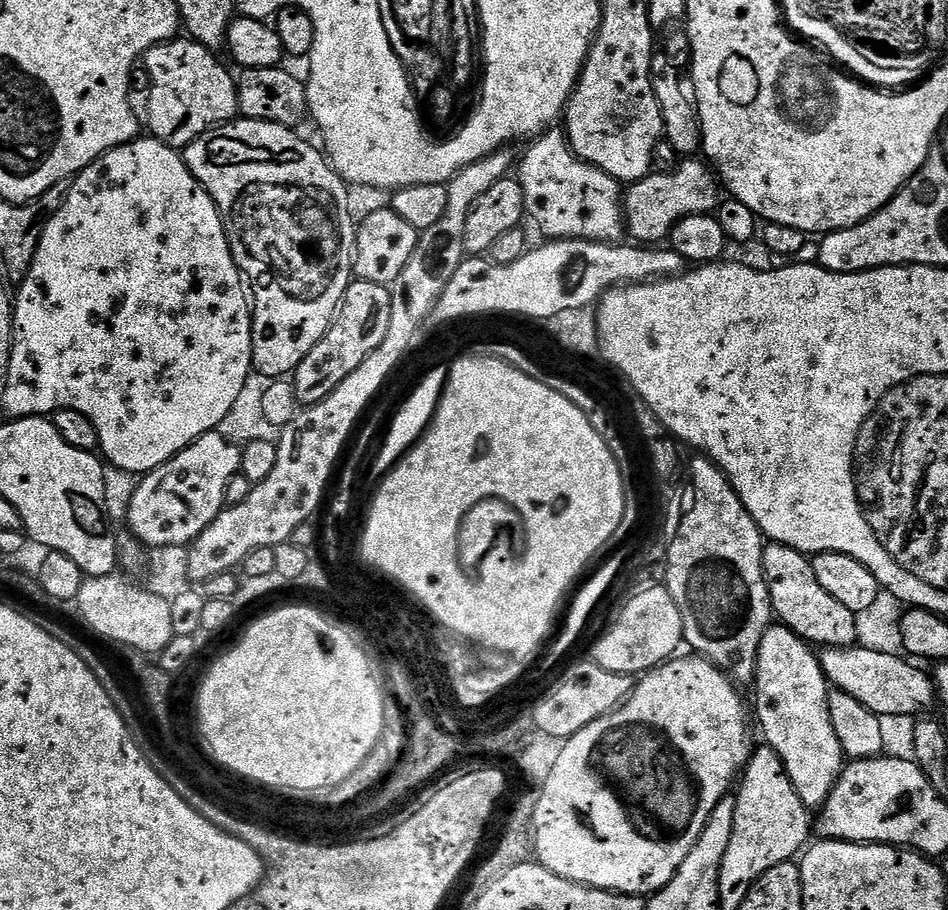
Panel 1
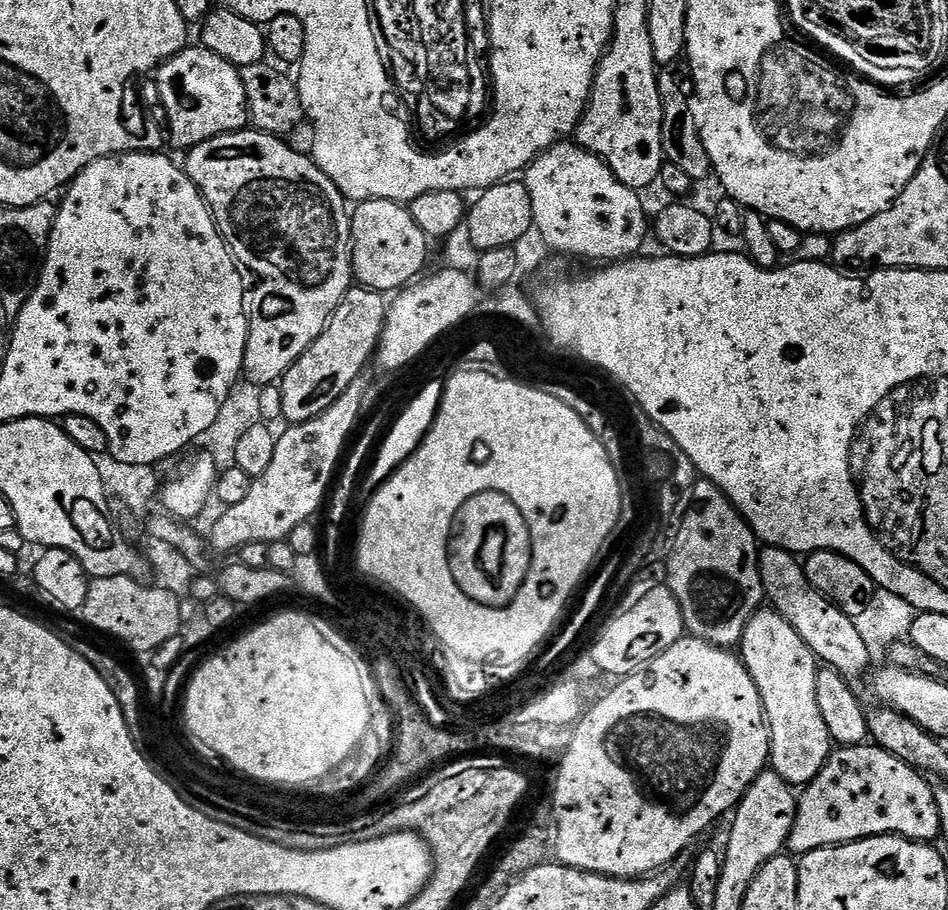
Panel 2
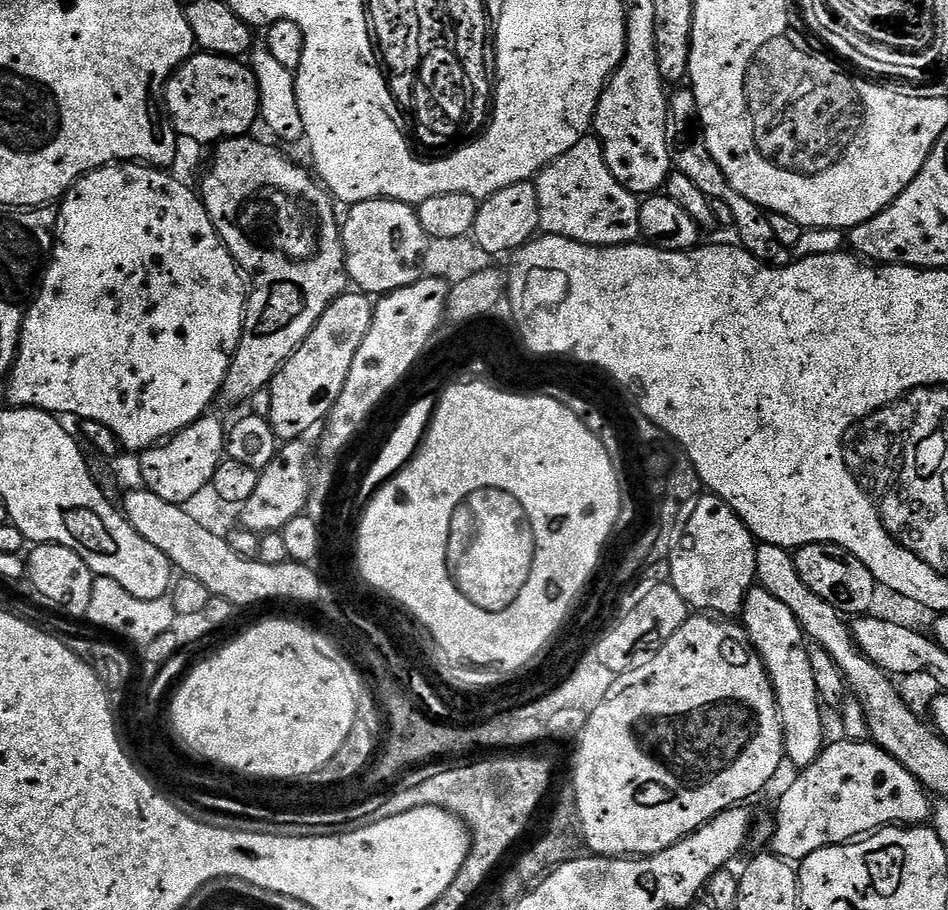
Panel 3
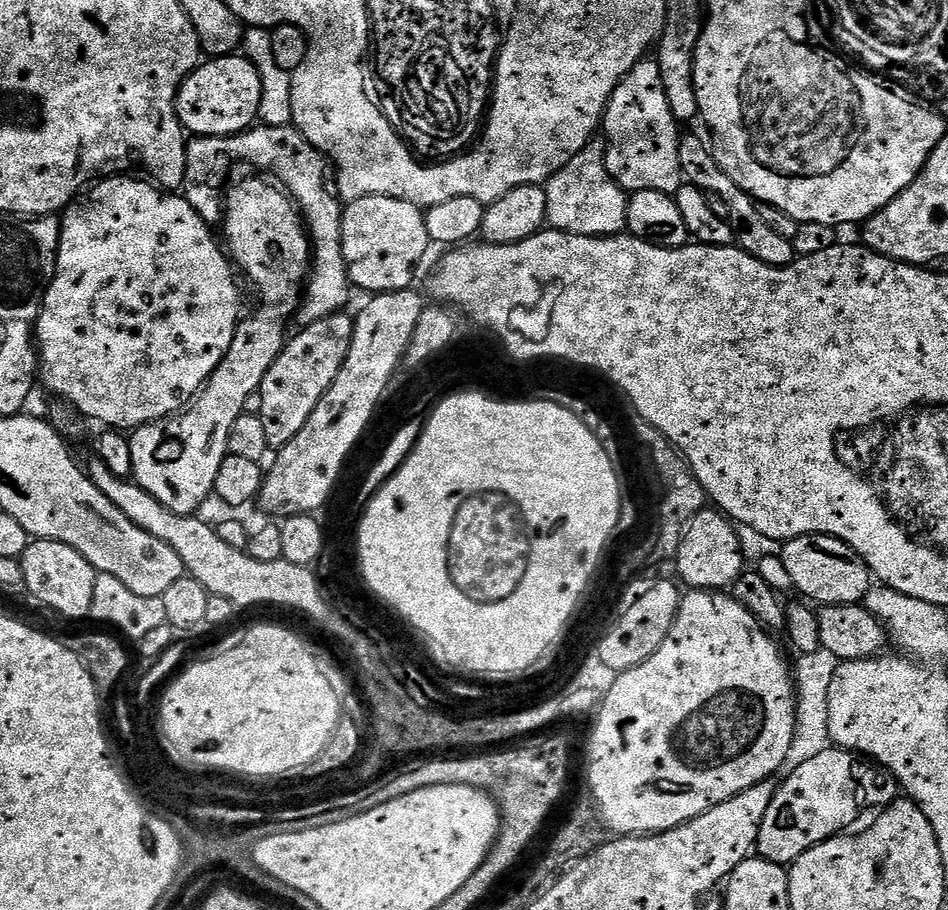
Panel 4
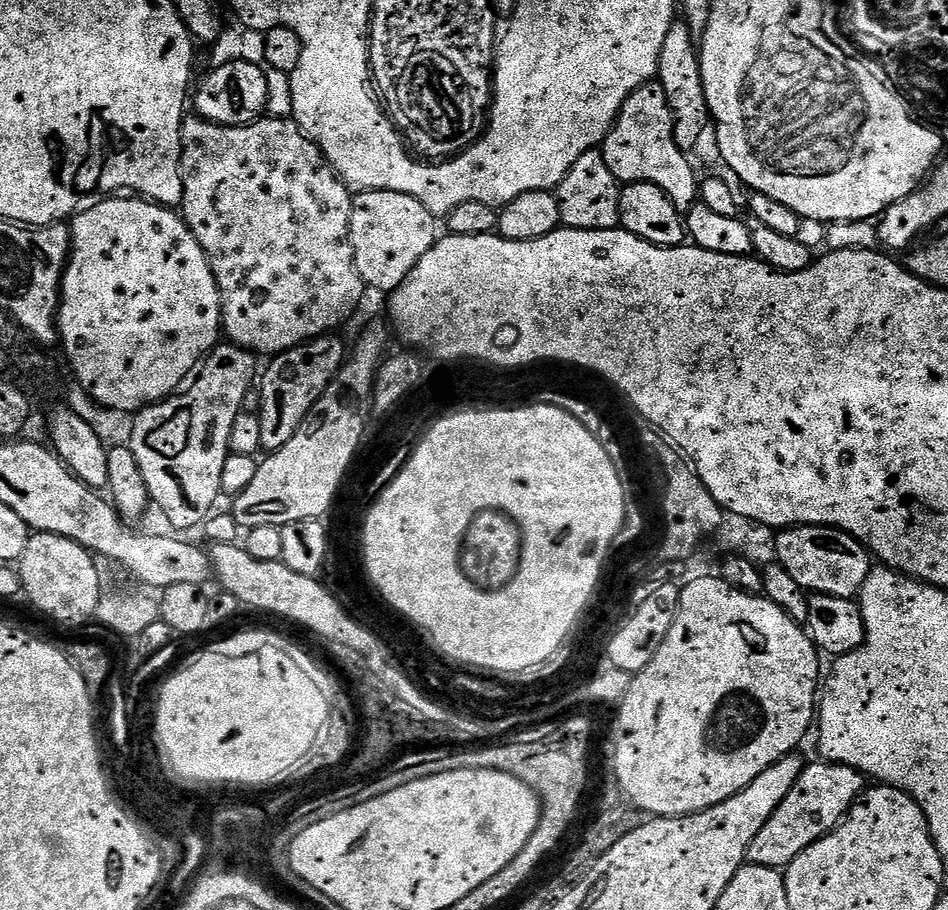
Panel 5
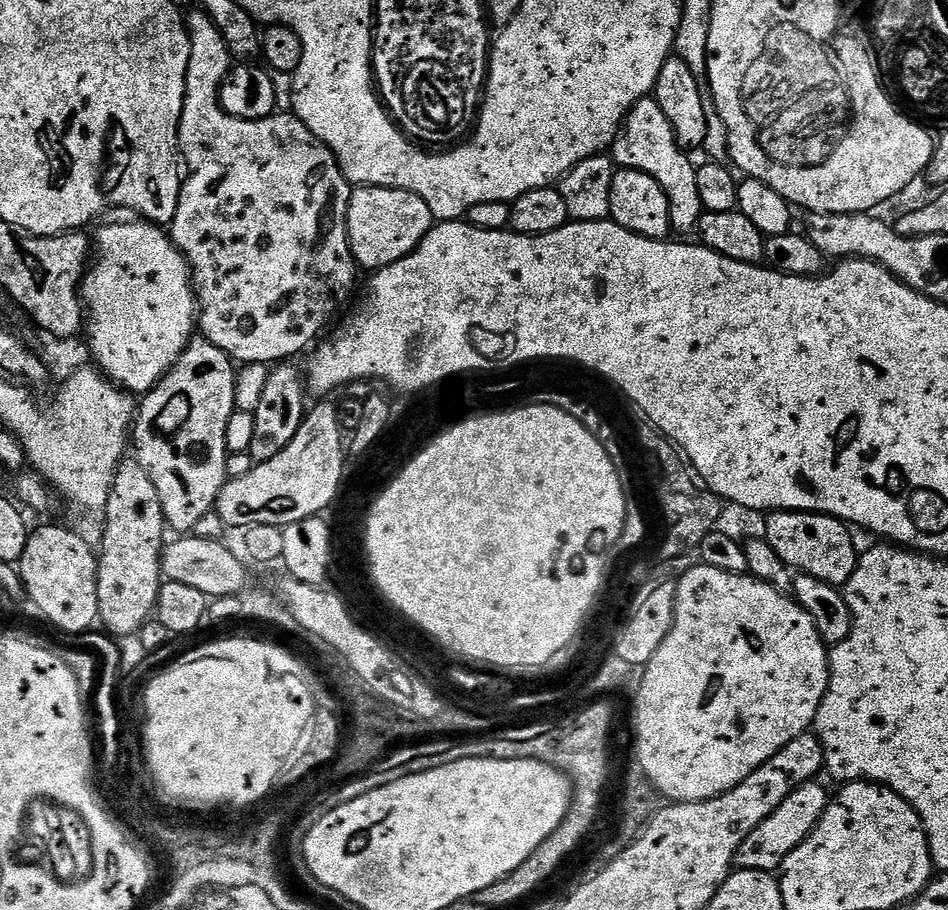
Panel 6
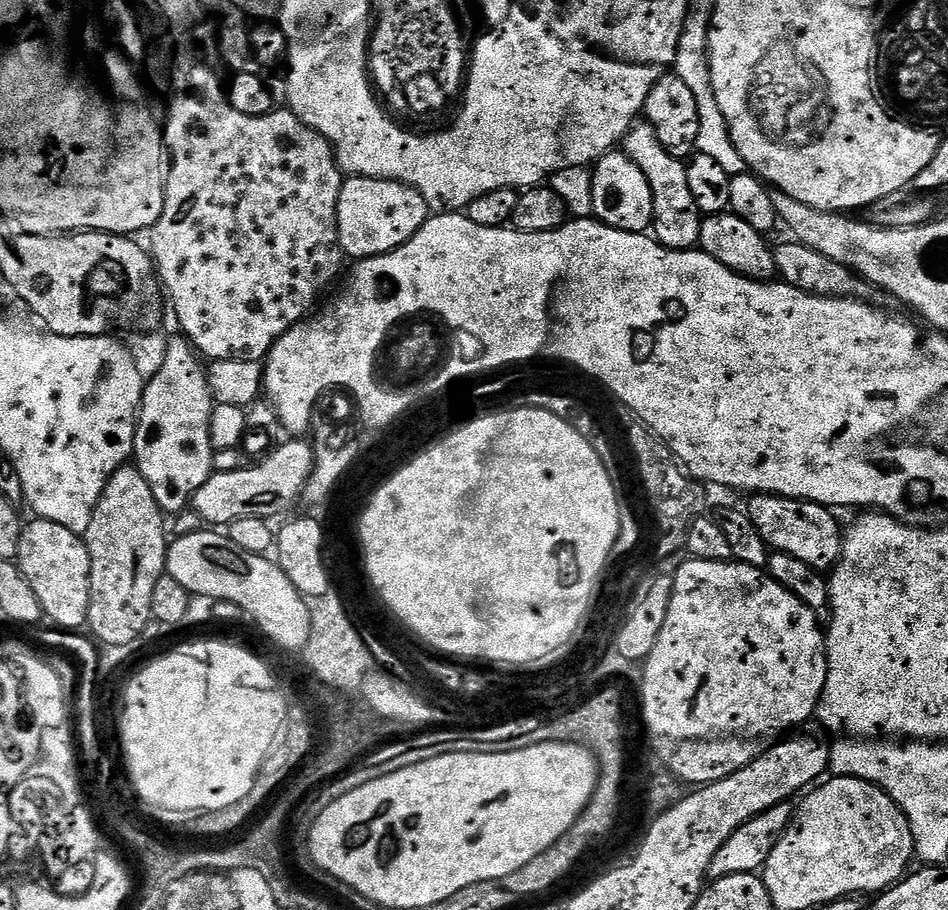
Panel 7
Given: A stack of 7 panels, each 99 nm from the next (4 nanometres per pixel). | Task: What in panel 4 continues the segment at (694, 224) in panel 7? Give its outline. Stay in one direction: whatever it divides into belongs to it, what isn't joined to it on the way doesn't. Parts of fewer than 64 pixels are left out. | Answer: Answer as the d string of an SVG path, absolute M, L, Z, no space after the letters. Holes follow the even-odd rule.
M655 58L639 60L634 70L620 81L604 111L602 136L607 143L605 165L609 174L626 193L658 190L676 193L682 183L678 146L682 135L678 121L666 102L662 70Z

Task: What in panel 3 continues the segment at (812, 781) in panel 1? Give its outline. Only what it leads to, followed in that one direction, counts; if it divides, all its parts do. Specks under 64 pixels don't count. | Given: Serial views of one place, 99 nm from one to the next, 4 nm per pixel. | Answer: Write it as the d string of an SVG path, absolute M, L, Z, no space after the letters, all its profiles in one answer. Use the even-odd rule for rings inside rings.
M759 586L752 587L746 594L739 619L750 638L752 648L759 654L768 672L768 681L772 683L776 705L780 711L780 725L784 731L784 755L787 763L789 765L792 763L793 769L796 770L810 766L810 762L814 762L821 750L826 747L826 739L824 740L824 720L820 717L822 711L820 695L814 686L814 670L810 670L809 641L804 635L802 626L798 618L794 618L790 606L785 606L779 598L774 598L774 594L770 594L770 590Z

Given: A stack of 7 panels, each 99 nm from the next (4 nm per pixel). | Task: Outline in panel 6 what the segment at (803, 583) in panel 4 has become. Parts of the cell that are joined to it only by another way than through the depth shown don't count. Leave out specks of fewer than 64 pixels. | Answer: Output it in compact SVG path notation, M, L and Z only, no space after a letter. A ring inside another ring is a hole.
M770 512L767 513L766 532L764 539L770 546L774 546L774 554L786 562L786 566L793 573L813 576L822 582L833 586L842 586L850 578L850 574L856 568L858 559L858 547L852 541L849 525L842 520L836 520L832 516L823 516L820 512Z

